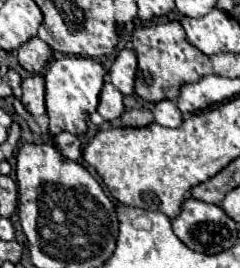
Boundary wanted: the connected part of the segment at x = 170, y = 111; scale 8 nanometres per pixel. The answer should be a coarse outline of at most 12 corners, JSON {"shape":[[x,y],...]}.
{"shape":[[175,100],[157,102],[153,116],[159,126],[183,122]]}

